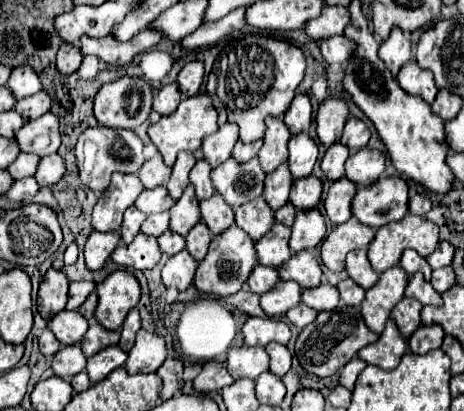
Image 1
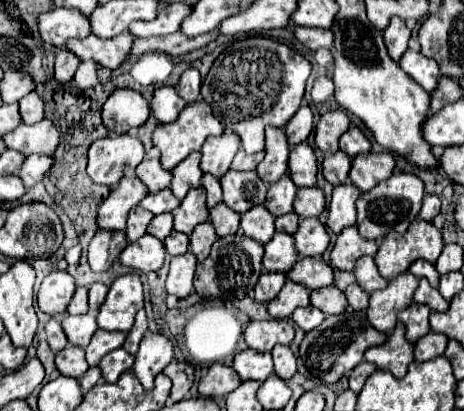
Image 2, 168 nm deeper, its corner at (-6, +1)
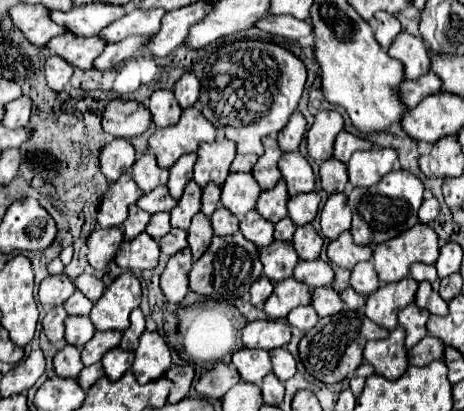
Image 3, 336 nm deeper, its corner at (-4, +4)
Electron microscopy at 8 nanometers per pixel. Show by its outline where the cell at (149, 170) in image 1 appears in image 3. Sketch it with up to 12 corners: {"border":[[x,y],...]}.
{"border":[[142,154],[132,166],[136,184],[150,192],[166,184],[166,170]]}

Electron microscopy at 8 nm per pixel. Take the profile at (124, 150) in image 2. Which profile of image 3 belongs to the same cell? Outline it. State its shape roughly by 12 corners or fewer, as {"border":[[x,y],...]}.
{"border":[[114,138],[100,150],[100,170],[114,182],[132,168],[134,146]]}

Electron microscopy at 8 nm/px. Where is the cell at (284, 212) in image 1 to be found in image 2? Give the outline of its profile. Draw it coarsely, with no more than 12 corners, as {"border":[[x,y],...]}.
{"border":[[282,215],[276,219],[276,231],[294,235],[298,215]]}

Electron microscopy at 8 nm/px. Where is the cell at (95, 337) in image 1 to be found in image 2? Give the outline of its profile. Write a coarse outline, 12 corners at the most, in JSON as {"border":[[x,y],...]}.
{"border":[[120,331],[94,333],[86,347],[90,367],[106,353],[122,347],[126,335]]}

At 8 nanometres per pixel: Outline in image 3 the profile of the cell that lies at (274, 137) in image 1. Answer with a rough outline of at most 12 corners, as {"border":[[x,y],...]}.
{"border":[[264,136],[264,154],[254,164],[252,176],[262,190],[280,178],[282,150],[274,136]]}

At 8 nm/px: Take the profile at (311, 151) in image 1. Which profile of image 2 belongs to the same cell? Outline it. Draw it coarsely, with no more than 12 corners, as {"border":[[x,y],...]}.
{"border":[[308,143],[292,145],[288,159],[296,187],[316,185],[316,155]]}

